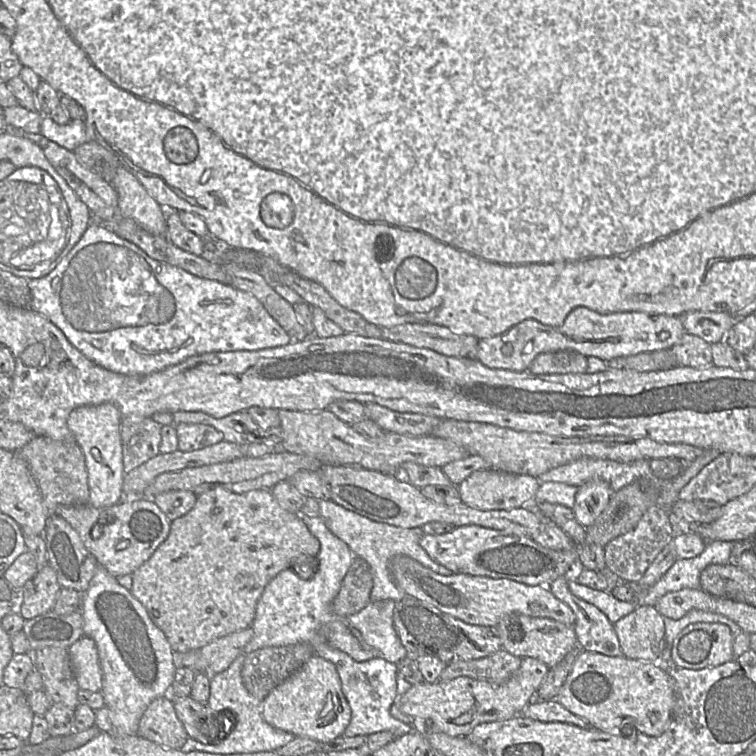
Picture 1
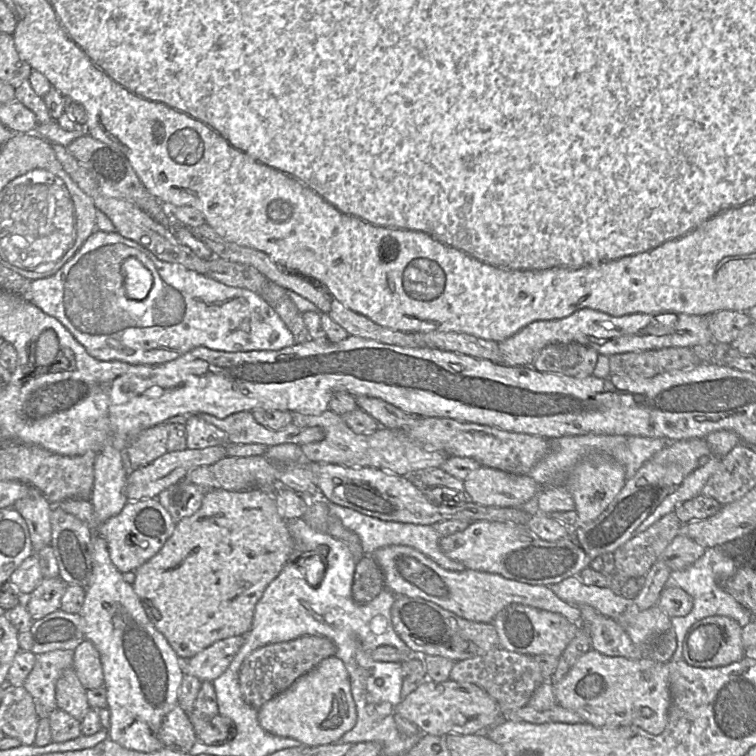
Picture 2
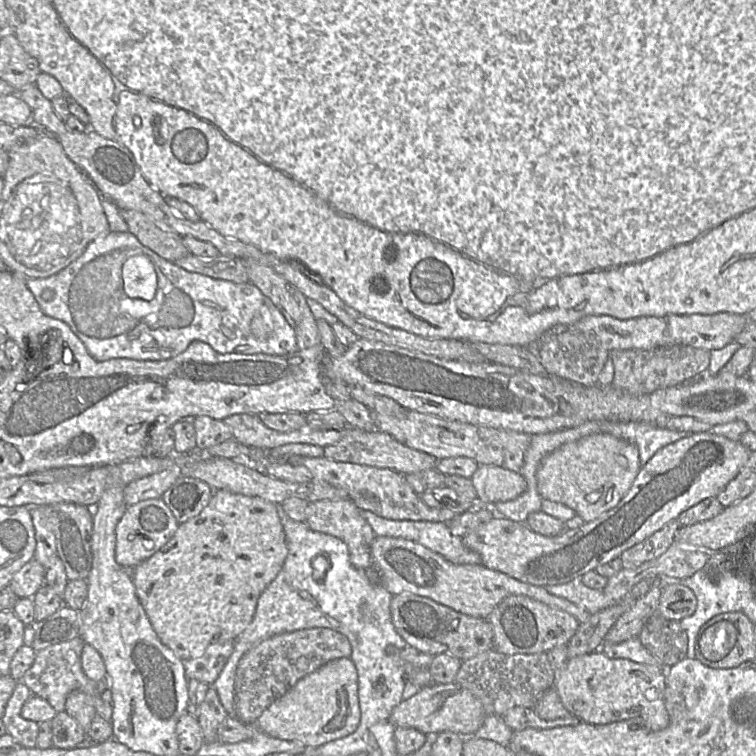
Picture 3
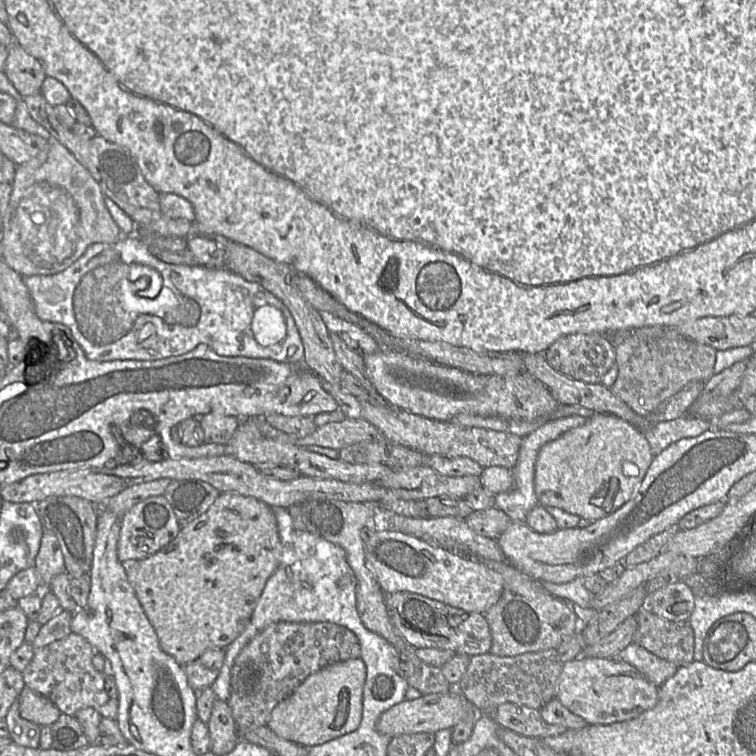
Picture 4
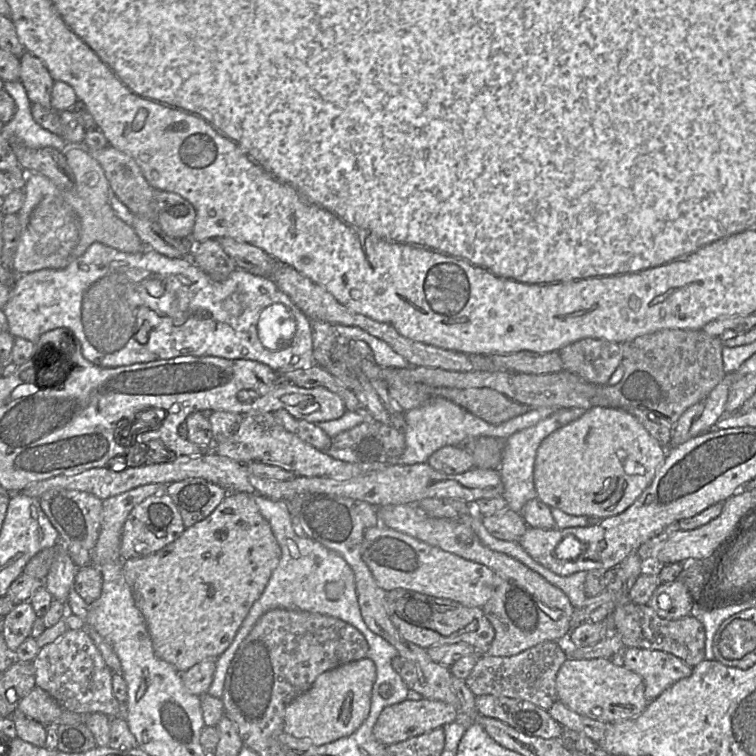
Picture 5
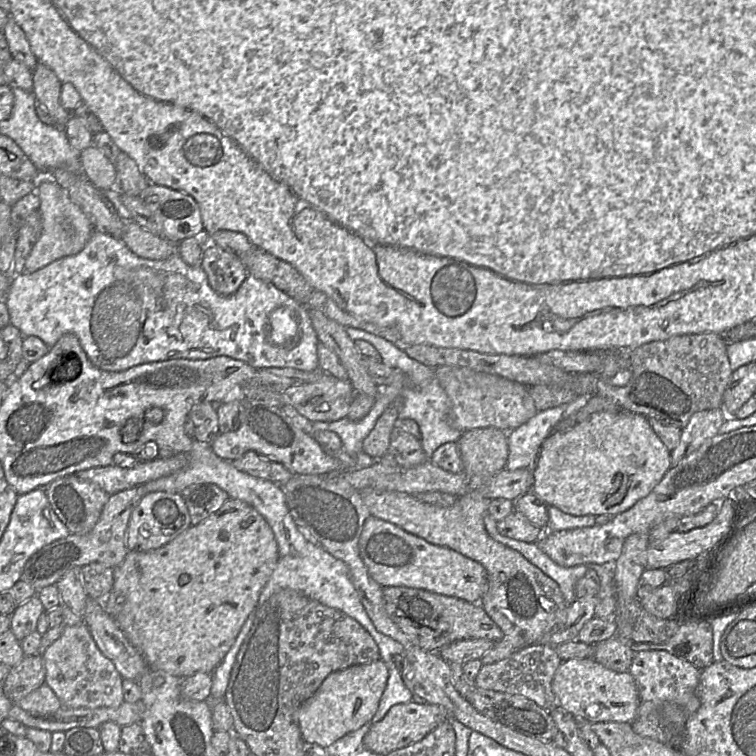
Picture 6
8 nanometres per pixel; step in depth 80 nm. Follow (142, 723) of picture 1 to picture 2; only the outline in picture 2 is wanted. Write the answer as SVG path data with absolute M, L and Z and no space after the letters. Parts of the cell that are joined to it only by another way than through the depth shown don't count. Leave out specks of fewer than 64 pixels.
M179 705L163 718L158 737L164 747L183 754L189 753L197 742L188 715Z

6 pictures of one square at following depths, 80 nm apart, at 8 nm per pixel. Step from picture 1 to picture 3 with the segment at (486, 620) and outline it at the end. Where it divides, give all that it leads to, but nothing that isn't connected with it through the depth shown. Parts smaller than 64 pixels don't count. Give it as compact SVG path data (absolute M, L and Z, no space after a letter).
M375 536L371 543L372 565L379 572L379 583L392 595L412 593L434 600L464 615L486 619L494 607L510 595L524 595L574 616L585 623L592 616L572 602L535 586L512 578L482 564L454 564L440 554L403 538Z

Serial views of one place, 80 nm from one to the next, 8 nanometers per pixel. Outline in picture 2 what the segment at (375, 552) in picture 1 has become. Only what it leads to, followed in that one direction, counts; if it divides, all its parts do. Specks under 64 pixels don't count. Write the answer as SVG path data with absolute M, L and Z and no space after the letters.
M329 503L329 509L334 516L341 520L342 524L347 529L353 531L358 535L361 541L363 552L366 556L373 556L375 551L379 548L392 545L405 545L412 547L428 556L444 569L450 571L462 571L465 569L464 565L462 565L458 561L448 558L440 550L438 542L442 536L434 529L433 525L418 525L383 521L334 503Z

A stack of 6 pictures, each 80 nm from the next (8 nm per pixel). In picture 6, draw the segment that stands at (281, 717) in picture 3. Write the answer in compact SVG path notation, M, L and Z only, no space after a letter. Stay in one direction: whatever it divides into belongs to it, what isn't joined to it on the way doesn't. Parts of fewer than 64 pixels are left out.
M380 659L330 673L317 691L299 707L298 726L303 740L326 748L363 726L377 711L388 675L388 668Z

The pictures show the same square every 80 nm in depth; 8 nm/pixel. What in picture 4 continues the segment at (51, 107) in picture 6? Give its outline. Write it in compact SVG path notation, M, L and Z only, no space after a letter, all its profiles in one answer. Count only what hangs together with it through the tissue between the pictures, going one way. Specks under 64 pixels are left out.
M16 42L8 47L4 73L24 97L40 93L47 76L41 61Z

